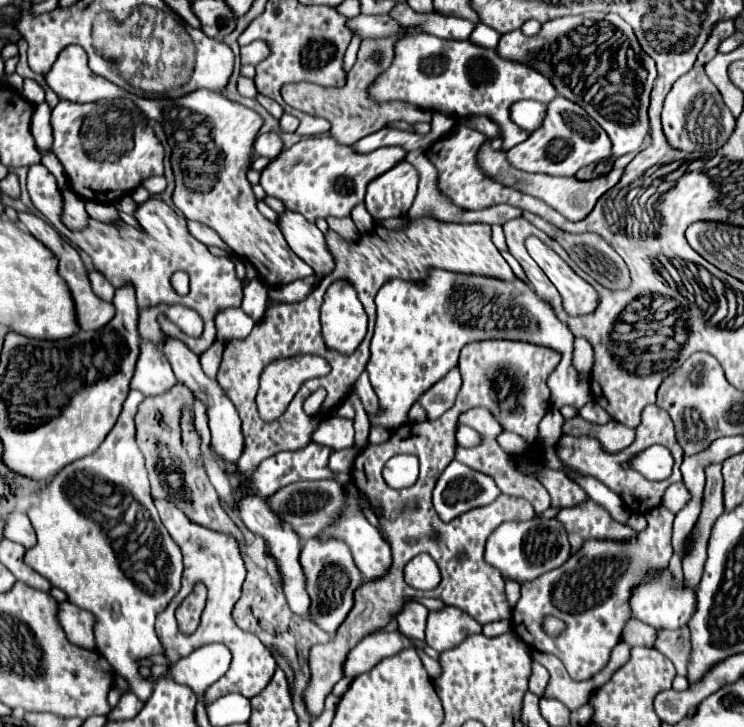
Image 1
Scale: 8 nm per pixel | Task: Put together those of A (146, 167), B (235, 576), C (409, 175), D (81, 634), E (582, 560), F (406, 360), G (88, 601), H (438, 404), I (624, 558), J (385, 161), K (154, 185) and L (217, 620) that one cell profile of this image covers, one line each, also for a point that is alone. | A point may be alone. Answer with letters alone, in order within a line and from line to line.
A
B L
C
D
E I
F
G
H
J
K

